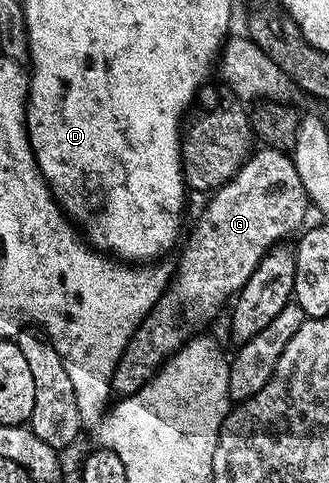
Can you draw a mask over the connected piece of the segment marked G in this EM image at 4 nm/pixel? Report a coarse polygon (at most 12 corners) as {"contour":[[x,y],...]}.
{"contour":[[284,150],[212,191],[111,383],[135,394],[302,229]]}

